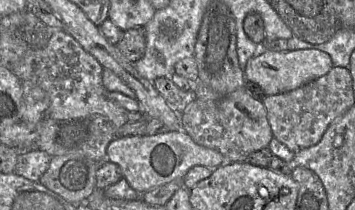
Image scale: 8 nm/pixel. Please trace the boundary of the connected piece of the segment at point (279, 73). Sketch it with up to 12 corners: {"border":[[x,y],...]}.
{"border":[[263,49],[243,70],[266,96],[327,74],[329,54]]}

